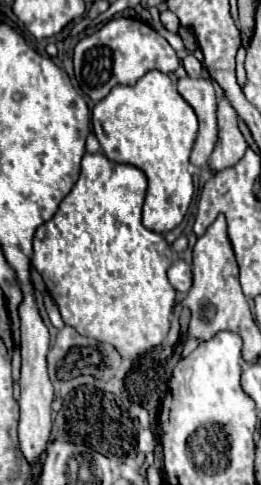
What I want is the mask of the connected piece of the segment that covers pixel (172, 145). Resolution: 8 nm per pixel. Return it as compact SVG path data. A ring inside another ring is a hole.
M148 71L134 85L114 87L92 109L92 127L102 153L124 165L134 165L148 179L142 223L156 233L168 233L186 215L194 185L188 173L190 151L196 141L198 119L194 109L178 95L172 79L162 71Z

